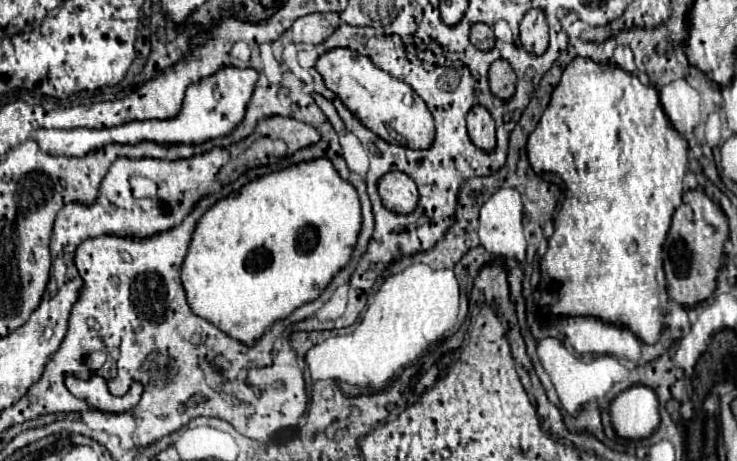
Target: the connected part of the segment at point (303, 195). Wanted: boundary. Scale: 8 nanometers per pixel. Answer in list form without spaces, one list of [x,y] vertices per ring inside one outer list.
[[[319,158],[319,160],[311,160],[311,162],[301,162],[297,166],[289,166],[285,170],[261,176],[261,178],[245,184],[235,196],[219,200],[199,220],[199,224],[195,228],[195,234],[193,234],[193,240],[191,240],[191,246],[189,246],[189,252],[187,252],[187,258],[185,258],[183,266],[181,266],[181,282],[183,282],[185,292],[187,292],[187,302],[189,302],[191,310],[197,316],[209,320],[213,326],[217,326],[219,330],[223,330],[227,336],[239,340],[245,346],[253,346],[263,334],[267,334],[271,330],[273,322],[277,322],[281,318],[287,318],[301,304],[307,304],[307,302],[313,302],[315,298],[319,298],[319,294],[327,288],[327,284],[331,282],[331,278],[339,270],[343,270],[343,266],[347,266],[347,262],[351,260],[355,242],[359,238],[361,222],[363,222],[363,216],[361,216],[361,204],[359,204],[357,190],[347,180],[343,180],[339,176],[339,172],[335,170],[335,166],[327,158]]]

